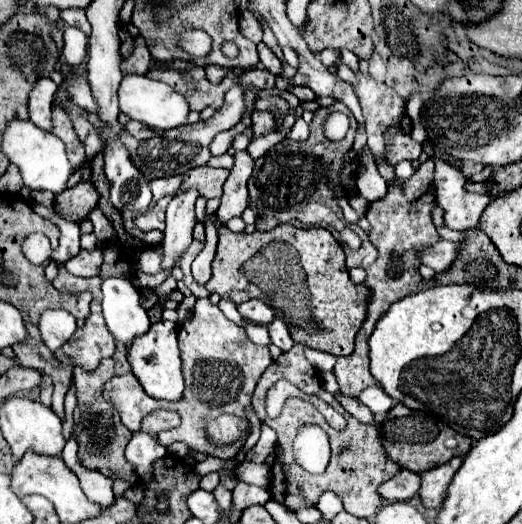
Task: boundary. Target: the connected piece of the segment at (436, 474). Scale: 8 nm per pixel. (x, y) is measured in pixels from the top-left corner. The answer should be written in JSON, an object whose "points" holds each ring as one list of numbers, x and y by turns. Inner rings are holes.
{"points":[[453,458,437,468,421,472,421,488,419,488,419,498,425,508,439,508,445,498,445,488,453,480,455,472,459,470,463,458]]}

